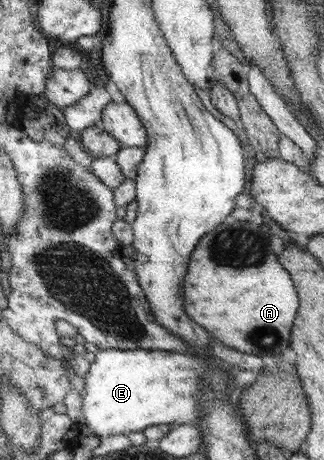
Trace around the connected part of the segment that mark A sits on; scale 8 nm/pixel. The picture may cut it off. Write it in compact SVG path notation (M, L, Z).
M227 219L202 237L191 256L191 273L187 273L187 315L227 347L262 357L267 369L289 370L296 367L298 356L292 348L291 336L301 301L292 273L283 269L279 255L269 245L268 229L251 222Z

